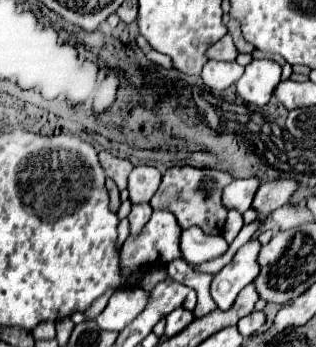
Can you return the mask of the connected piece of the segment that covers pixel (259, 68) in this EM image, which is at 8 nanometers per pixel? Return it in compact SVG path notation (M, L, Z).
M253 59L247 67L241 79L235 83L237 93L243 97L243 101L253 103L257 107L263 107L277 83L281 81L281 65L273 59Z

